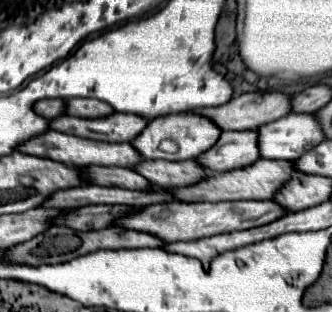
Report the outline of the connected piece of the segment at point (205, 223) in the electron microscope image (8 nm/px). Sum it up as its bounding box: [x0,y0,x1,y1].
[117,200,287,242]

